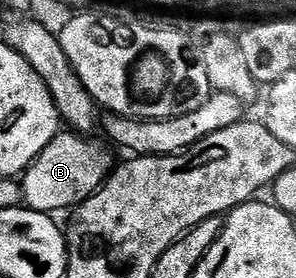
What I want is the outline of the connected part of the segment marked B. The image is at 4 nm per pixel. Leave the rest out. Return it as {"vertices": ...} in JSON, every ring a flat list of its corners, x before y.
{"vertices":[[61,133,54,137,54,141,50,141,50,145,46,145,46,149,42,149,40,156,22,176,23,206,29,207,31,211,45,213,67,212,79,207,103,187,104,180,113,170,114,162,108,156,107,146,99,147,88,139,91,138,80,133]]}

